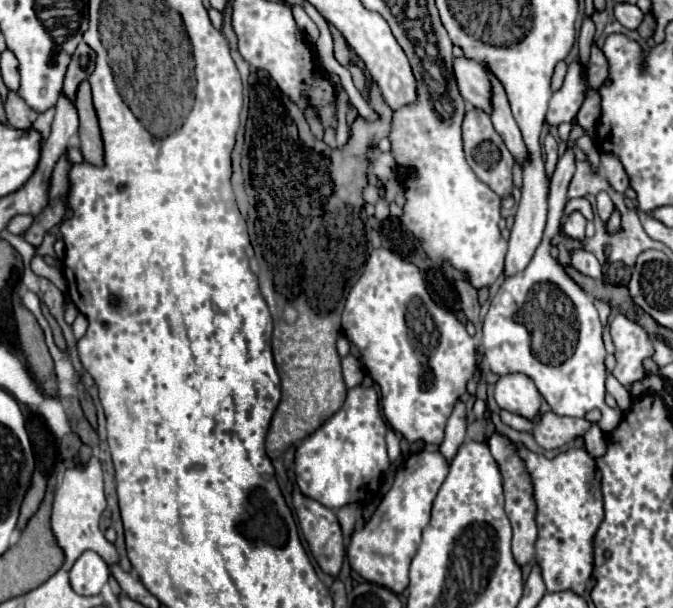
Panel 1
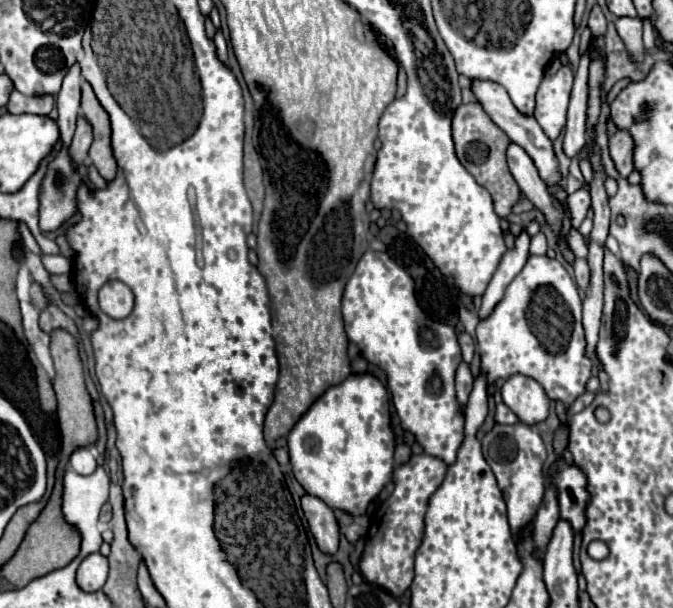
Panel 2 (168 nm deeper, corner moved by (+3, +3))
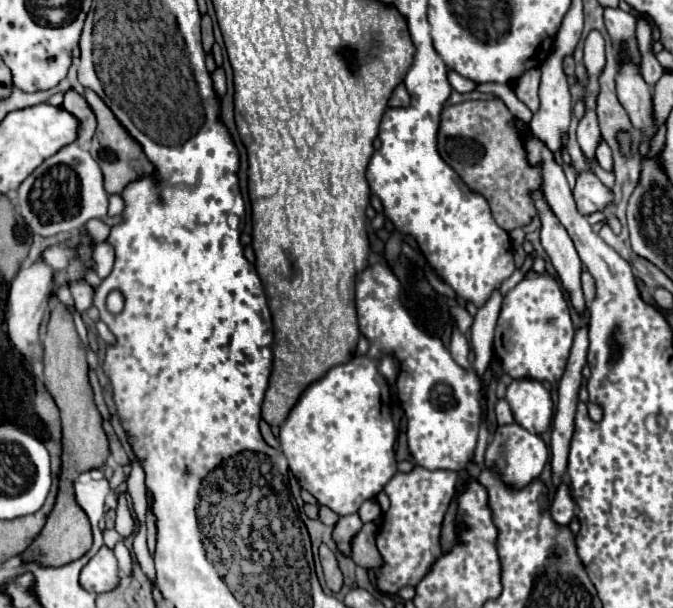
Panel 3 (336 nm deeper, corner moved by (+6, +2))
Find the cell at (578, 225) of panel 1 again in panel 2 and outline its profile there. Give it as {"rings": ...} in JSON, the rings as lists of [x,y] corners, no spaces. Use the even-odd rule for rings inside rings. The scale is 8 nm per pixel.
{"rings":[[[579,188],[577,192],[569,194],[569,198],[567,198],[567,206],[569,206],[569,210],[571,210],[571,224],[573,224],[573,228],[579,228],[579,224],[583,222],[587,210],[591,208],[589,190]]]}

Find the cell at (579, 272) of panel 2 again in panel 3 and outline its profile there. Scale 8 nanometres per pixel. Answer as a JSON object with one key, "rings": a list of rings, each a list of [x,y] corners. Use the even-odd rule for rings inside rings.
{"rings":[[[584,271],[584,273],[582,273],[582,291],[584,291],[586,305],[590,305],[590,303],[592,303],[592,299],[594,299],[596,289],[594,289],[594,279],[590,277],[590,273],[588,273],[588,271]]]}

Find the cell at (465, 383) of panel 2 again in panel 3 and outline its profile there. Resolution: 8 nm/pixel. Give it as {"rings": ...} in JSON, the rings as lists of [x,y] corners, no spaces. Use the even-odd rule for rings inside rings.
{"rings":[[[454,329],[452,333],[452,343],[450,343],[450,353],[452,353],[452,359],[464,367],[464,369],[470,369],[470,361],[468,361],[468,353],[470,353],[470,347],[468,347],[468,341],[466,337]]]}

